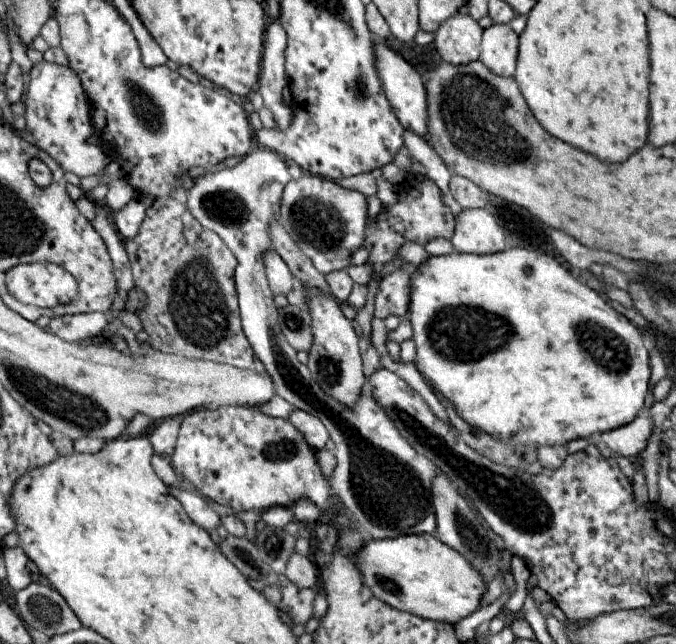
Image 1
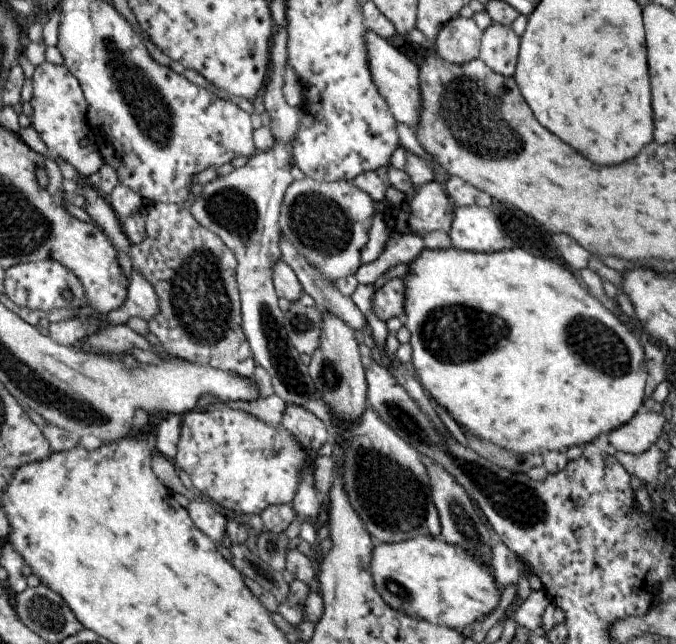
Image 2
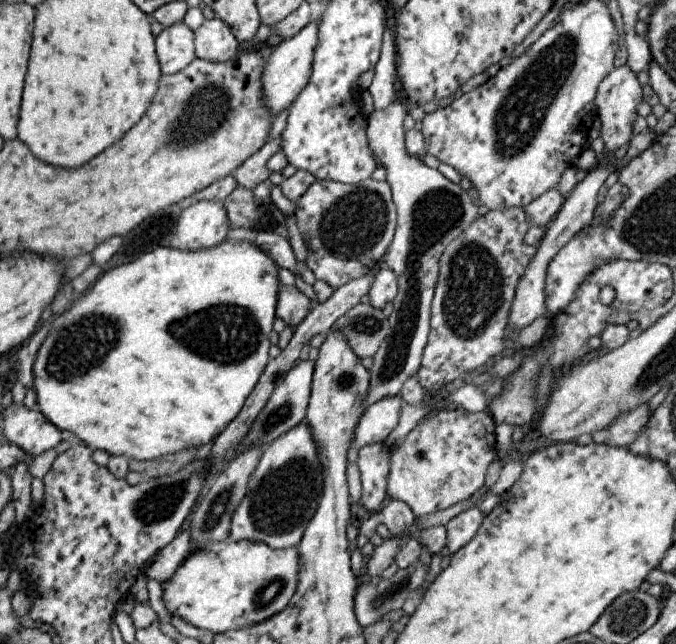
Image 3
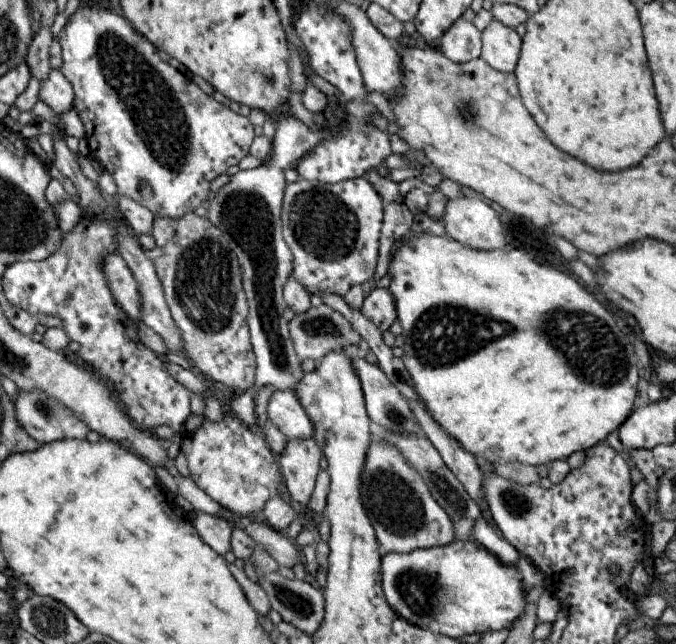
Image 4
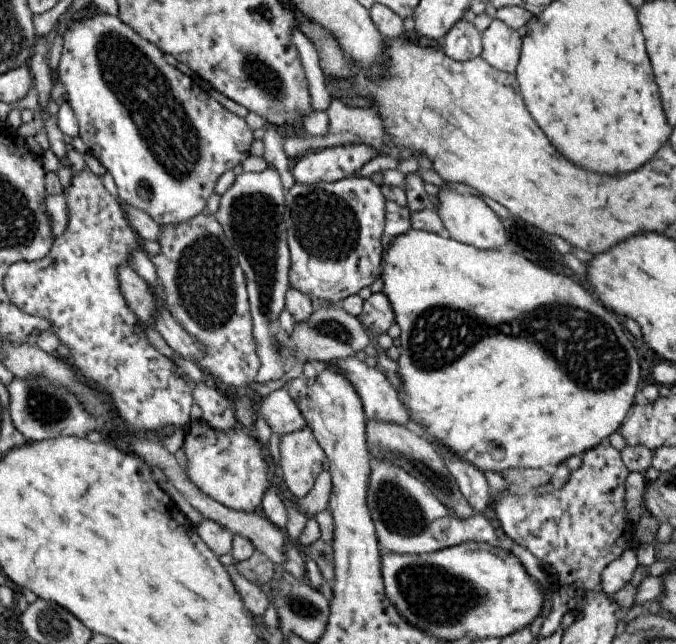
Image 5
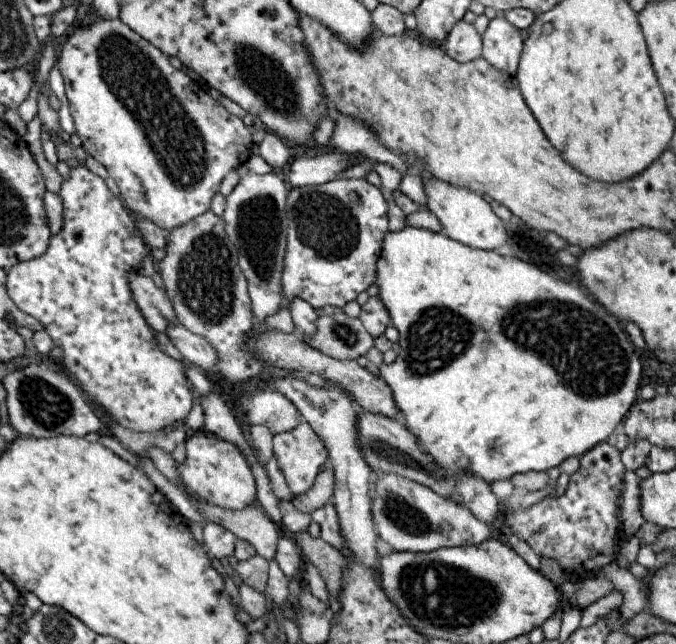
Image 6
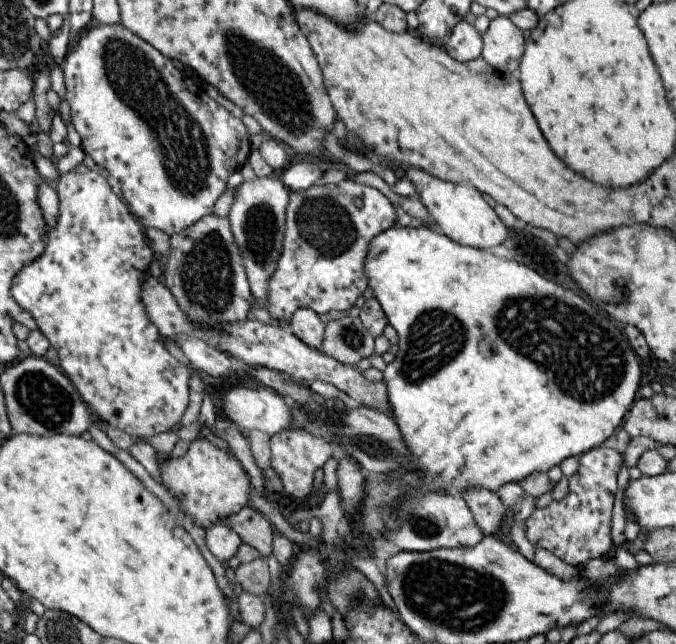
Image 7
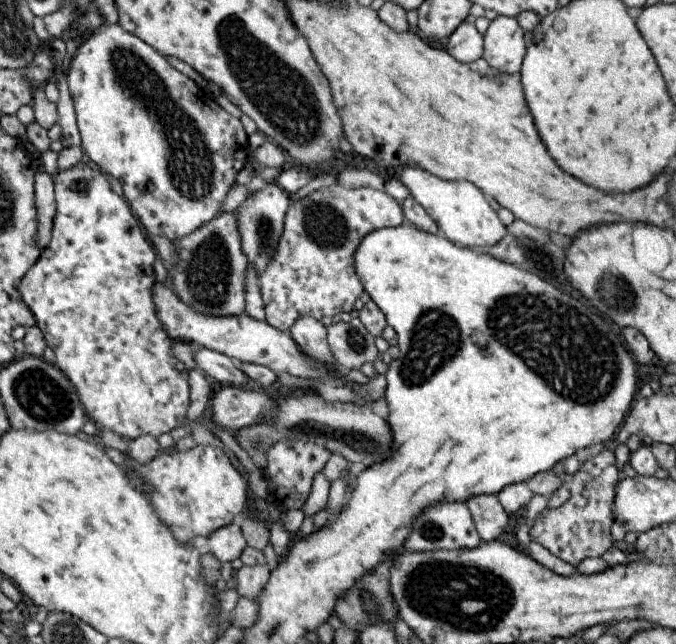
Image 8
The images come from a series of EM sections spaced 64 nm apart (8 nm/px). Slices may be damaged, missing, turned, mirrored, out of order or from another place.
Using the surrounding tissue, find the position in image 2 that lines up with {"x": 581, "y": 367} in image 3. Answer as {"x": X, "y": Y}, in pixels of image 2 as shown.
{"x": 94, "y": 367}

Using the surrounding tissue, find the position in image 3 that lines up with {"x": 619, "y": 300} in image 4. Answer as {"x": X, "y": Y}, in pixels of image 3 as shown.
{"x": 56, "y": 300}

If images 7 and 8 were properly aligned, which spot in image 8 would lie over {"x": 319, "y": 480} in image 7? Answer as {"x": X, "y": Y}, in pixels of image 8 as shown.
{"x": 319, "y": 480}

